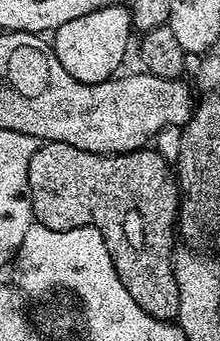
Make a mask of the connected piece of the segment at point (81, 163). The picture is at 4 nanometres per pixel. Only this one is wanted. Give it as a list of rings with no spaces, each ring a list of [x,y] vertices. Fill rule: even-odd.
[[[50,140],[31,154],[29,201],[34,221],[51,230],[97,228],[107,242],[111,262],[115,262],[115,270],[123,286],[127,286],[127,294],[131,294],[131,298],[135,298],[151,318],[176,321],[179,286],[175,286],[173,273],[173,236],[175,240],[175,225],[179,220],[179,185],[170,161],[164,160],[149,146],[136,152],[121,152],[118,156],[100,156],[87,150],[75,150],[75,146],[67,146],[67,142]]]

